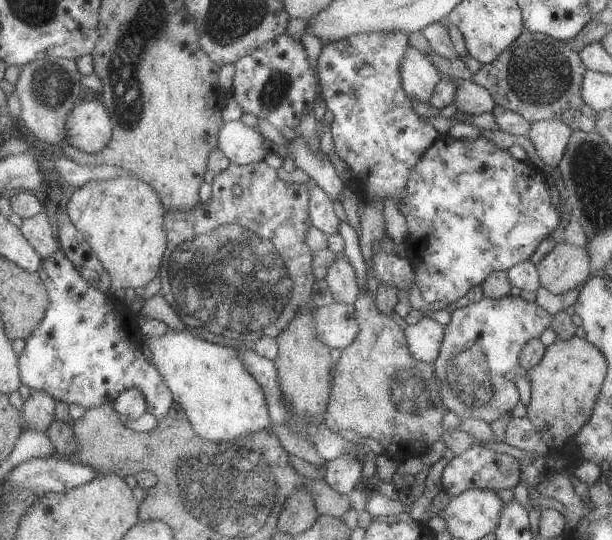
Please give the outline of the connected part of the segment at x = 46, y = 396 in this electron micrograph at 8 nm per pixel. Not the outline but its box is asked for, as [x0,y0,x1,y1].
[22,389,56,433]

